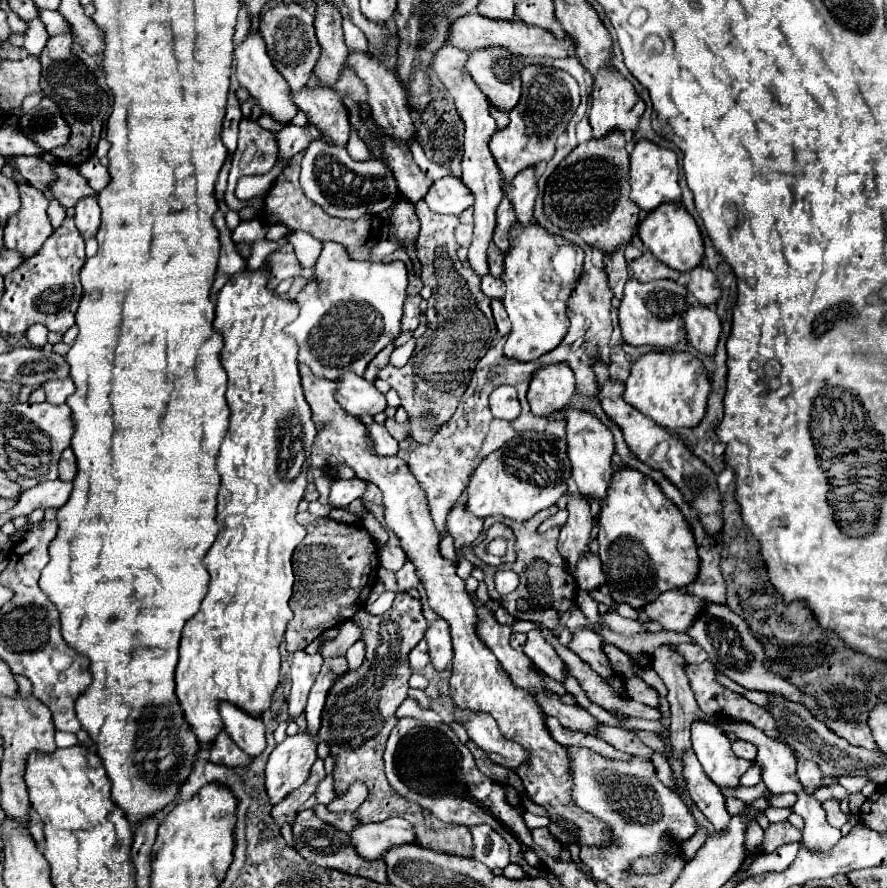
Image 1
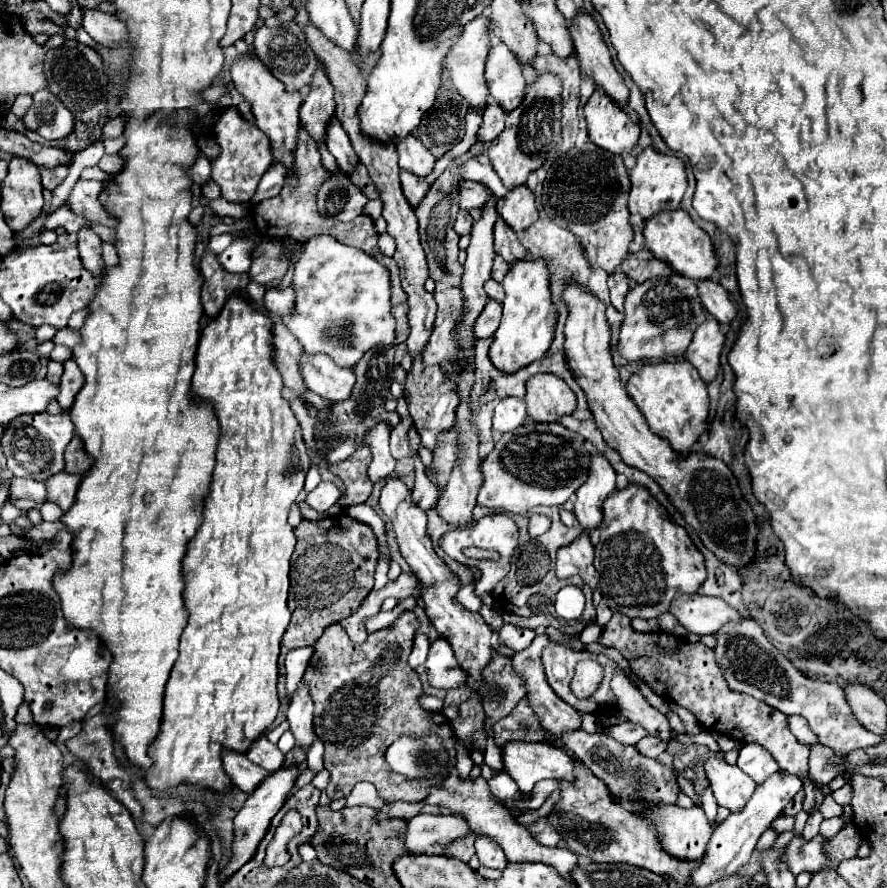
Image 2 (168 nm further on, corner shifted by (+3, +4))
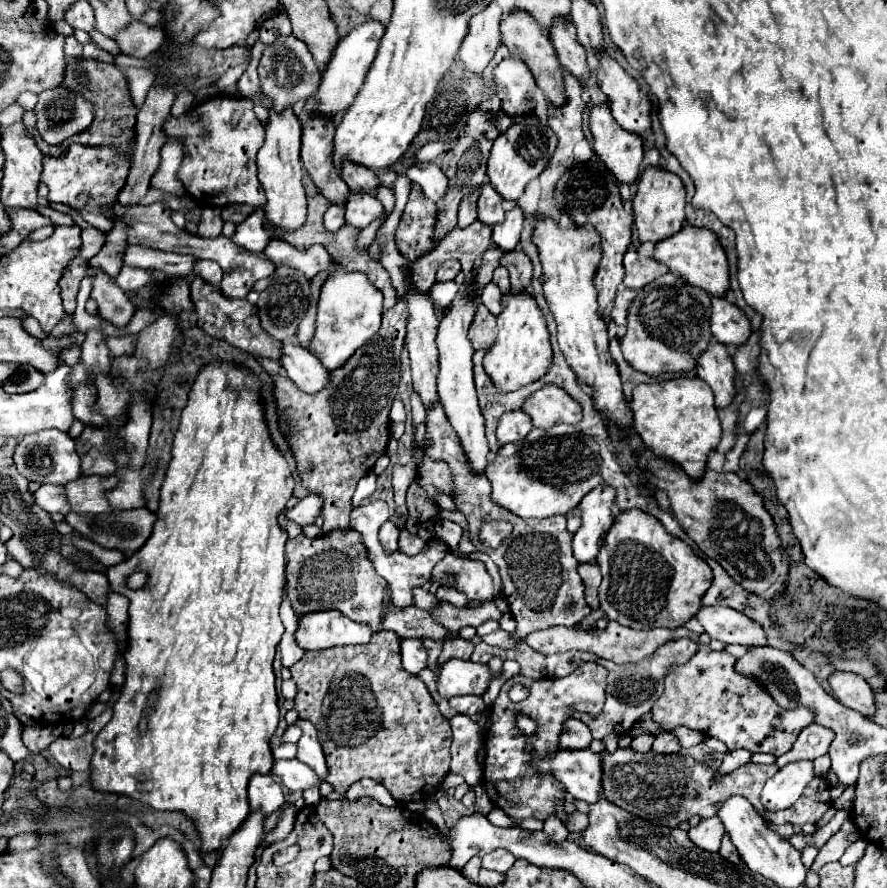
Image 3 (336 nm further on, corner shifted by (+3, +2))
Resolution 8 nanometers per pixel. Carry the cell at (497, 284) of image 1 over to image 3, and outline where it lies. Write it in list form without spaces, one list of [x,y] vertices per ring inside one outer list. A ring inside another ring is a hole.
[[[489,284],[489,286],[485,286],[485,290],[483,290],[483,294],[481,294],[481,302],[487,306],[487,310],[491,312],[491,314],[499,314],[499,310],[501,310],[501,298],[503,298],[503,292],[499,290],[499,286],[497,284]]]

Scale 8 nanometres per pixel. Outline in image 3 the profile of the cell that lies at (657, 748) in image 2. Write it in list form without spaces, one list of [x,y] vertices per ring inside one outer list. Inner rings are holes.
[[[659,732],[655,736],[655,742],[653,742],[653,752],[659,752],[659,754],[675,754],[679,752],[681,746],[679,746],[679,740],[671,734],[671,732]]]

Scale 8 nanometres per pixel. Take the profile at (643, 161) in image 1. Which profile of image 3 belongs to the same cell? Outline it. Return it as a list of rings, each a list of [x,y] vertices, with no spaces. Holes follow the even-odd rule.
[[[647,168],[641,174],[639,186],[637,186],[637,194],[633,198],[633,216],[635,216],[635,226],[639,232],[639,240],[641,242],[661,242],[661,238],[669,238],[675,232],[679,232],[685,224],[685,188],[683,182],[677,174],[669,172],[669,170],[661,170],[661,168]]]

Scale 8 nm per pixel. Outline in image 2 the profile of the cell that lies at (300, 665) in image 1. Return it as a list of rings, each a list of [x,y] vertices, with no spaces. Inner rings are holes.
[[[299,680],[297,690],[291,696],[291,702],[287,706],[287,722],[297,738],[297,744],[301,744],[307,750],[313,742],[313,702],[305,680]]]

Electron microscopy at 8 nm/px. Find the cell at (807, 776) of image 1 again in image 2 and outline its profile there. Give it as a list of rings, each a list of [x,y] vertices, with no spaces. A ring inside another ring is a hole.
[[[613,614],[609,624],[603,628],[603,638],[599,640],[605,646],[617,648],[631,664],[635,674],[639,674],[649,688],[661,696],[661,692],[675,700],[679,706],[691,710],[701,726],[705,730],[715,730],[725,736],[737,738],[741,742],[757,742],[765,750],[773,754],[773,758],[779,762],[779,766],[793,774],[793,776],[807,776],[809,774],[809,748],[803,746],[789,730],[787,716],[775,708],[769,708],[765,702],[745,696],[741,692],[733,692],[717,662],[713,656],[713,650],[703,646],[701,642],[689,644],[683,640],[673,640],[671,644],[663,644],[661,648],[661,638],[675,638],[665,632],[651,632],[651,634],[641,634],[635,632],[629,624],[627,616]]]

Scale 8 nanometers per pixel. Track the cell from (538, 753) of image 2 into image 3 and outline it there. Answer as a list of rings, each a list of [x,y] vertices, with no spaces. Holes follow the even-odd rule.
[[[561,750],[551,758],[533,760],[533,766],[541,772],[551,772],[577,800],[593,804],[603,798],[601,756],[591,750]]]

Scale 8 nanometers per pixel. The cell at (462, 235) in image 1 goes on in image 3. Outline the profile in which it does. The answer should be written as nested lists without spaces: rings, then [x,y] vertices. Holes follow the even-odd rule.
[[[479,188],[471,190],[459,206],[459,228],[467,228],[477,220],[477,198],[479,198]]]

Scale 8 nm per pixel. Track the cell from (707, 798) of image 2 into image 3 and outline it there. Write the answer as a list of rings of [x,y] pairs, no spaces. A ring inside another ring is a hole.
[[[735,750],[735,752],[727,752],[727,756],[725,756],[725,760],[723,760],[723,764],[721,764],[721,768],[719,768],[719,772],[721,774],[725,774],[725,772],[729,772],[729,770],[735,770],[735,768],[739,768],[739,766],[743,766],[745,762],[749,762],[751,760],[751,752],[749,750]]]

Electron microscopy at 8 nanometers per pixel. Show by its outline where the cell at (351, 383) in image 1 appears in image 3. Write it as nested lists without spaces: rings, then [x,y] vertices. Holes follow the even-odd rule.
[[[285,342],[281,346],[279,364],[287,370],[287,376],[295,382],[295,386],[309,394],[319,392],[329,380],[329,370],[309,350],[303,350],[293,342]]]

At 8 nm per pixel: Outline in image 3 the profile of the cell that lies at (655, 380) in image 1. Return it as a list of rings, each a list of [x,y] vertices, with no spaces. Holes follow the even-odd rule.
[[[673,378],[663,384],[639,384],[633,390],[631,410],[631,426],[641,436],[645,448],[659,454],[659,458],[677,462],[693,480],[705,474],[707,456],[721,440],[721,426],[713,402],[713,390],[709,390],[701,378]]]

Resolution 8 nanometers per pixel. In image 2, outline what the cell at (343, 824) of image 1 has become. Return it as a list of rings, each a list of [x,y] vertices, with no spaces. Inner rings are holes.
[[[391,802],[391,804],[385,804],[383,808],[377,810],[377,816],[375,820],[381,822],[381,820],[387,820],[387,818],[411,818],[415,814],[421,812],[425,804],[419,802],[419,804],[407,804],[407,802]]]

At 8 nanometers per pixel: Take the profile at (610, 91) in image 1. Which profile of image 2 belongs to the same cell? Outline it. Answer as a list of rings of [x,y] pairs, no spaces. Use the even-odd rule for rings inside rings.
[[[599,88],[591,94],[589,102],[583,108],[587,120],[589,140],[603,150],[613,154],[631,152],[639,138],[639,124],[625,112],[617,108],[609,96],[601,94]]]

